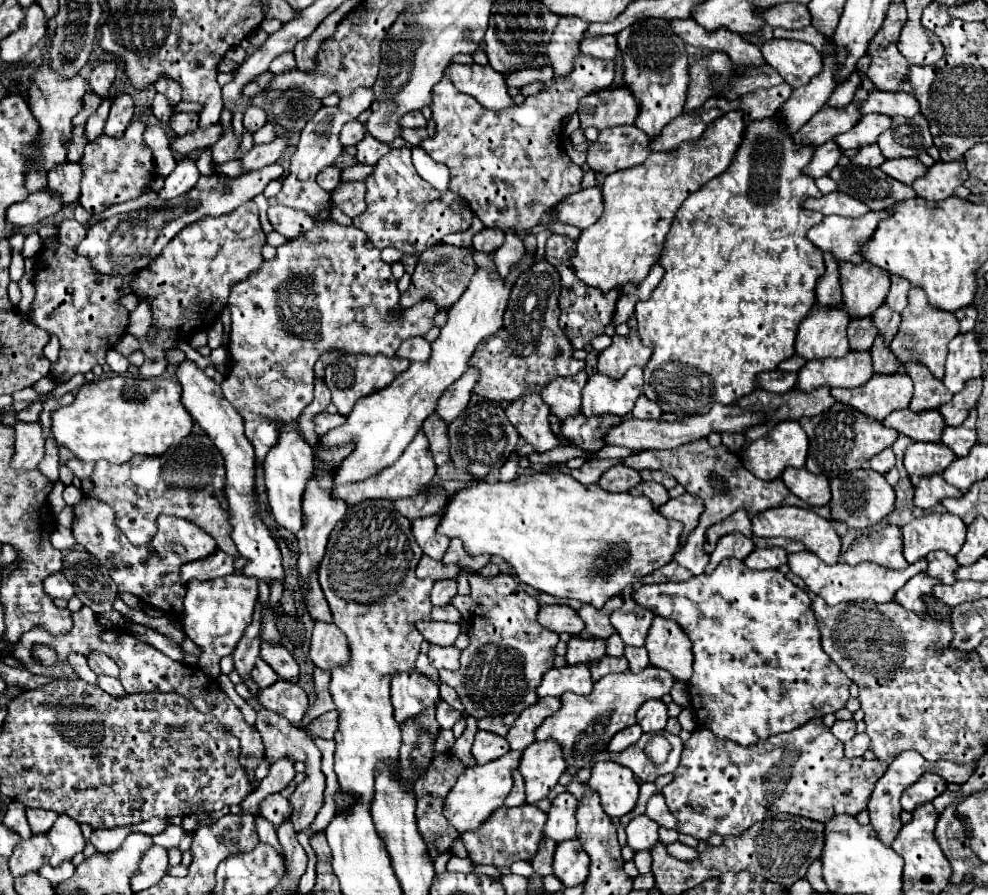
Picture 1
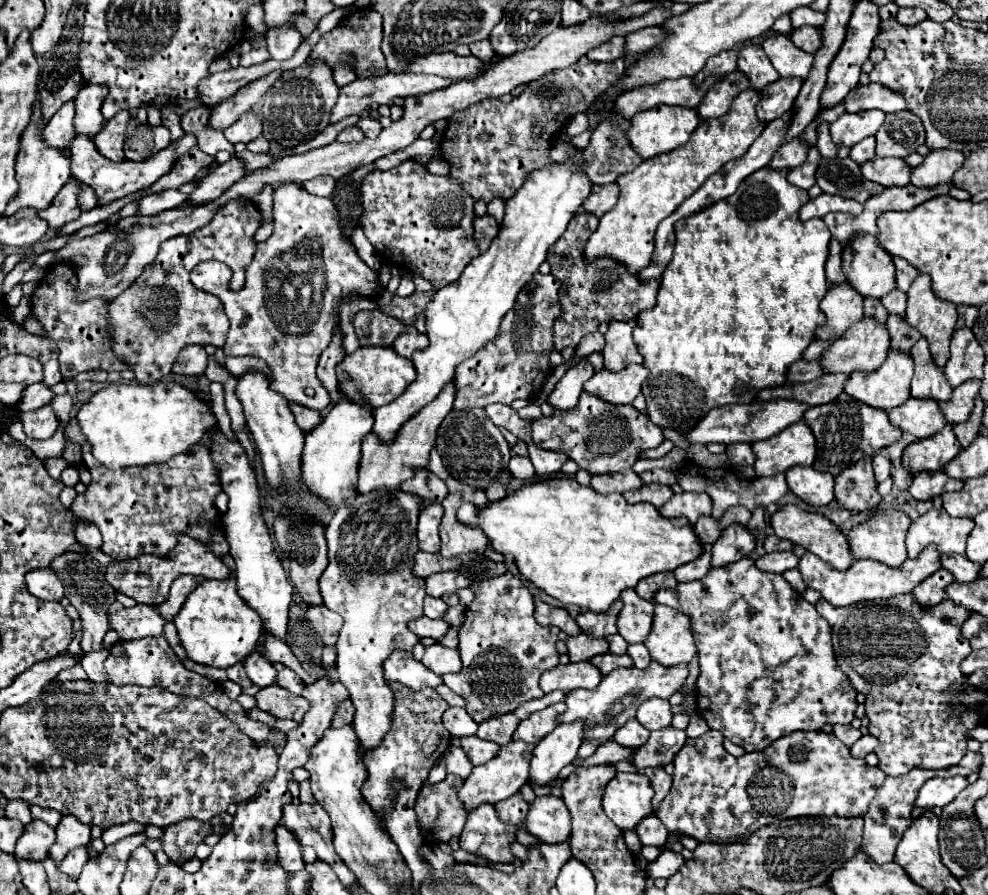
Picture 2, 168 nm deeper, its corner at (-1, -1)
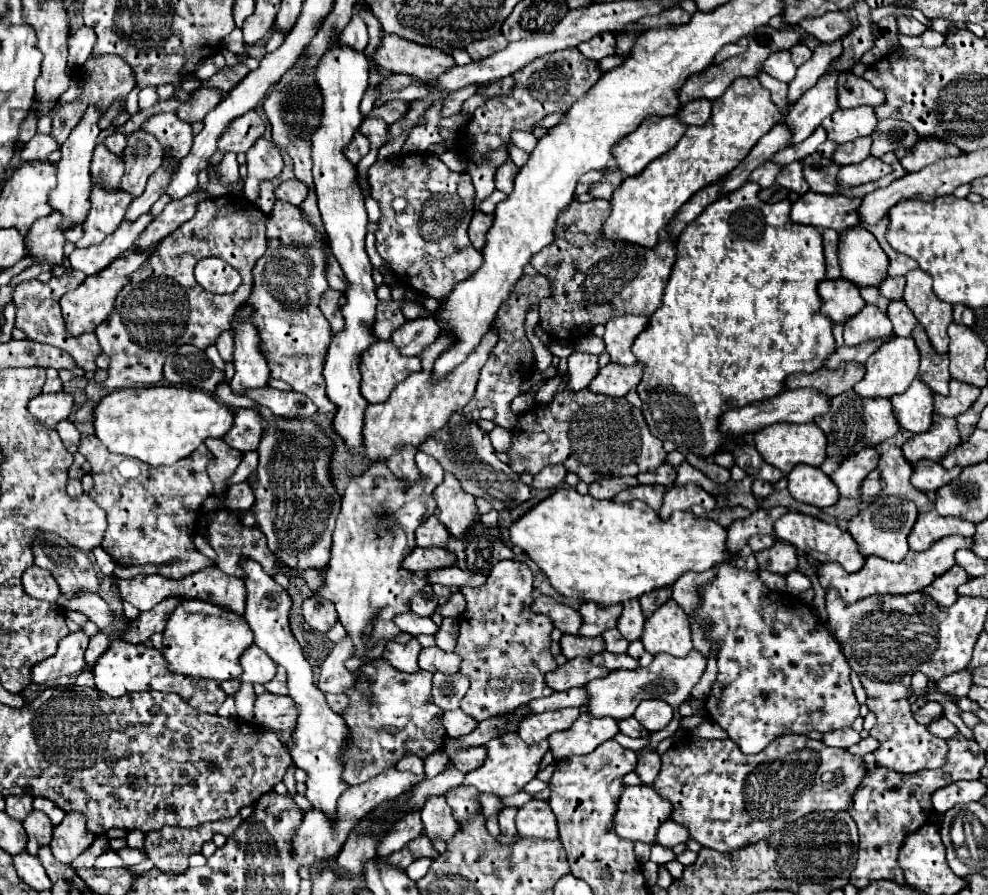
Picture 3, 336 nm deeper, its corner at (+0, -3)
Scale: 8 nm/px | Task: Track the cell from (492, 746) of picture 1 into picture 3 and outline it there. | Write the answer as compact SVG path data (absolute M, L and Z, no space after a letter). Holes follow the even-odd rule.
M454 740L446 746L446 752L448 752L448 756L452 758L454 766L456 766L462 774L468 774L468 772L476 770L478 766L482 766L482 762L484 762L484 758L486 758L486 748L484 748L484 746L466 748L466 750L456 750L456 742L454 742Z

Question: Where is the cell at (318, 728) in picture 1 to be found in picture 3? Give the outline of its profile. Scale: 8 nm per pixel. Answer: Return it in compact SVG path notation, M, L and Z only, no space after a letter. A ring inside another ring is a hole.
M327 693L326 700L328 704L330 704L330 708L334 712L342 712L346 706L348 706L348 698L346 698L346 694L333 694Z

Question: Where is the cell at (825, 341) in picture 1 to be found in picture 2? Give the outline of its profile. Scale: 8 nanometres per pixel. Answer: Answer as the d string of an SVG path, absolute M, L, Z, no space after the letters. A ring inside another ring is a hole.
M849 284L829 286L821 300L821 310L825 312L827 322L815 330L815 340L833 342L863 318L863 296L859 296Z

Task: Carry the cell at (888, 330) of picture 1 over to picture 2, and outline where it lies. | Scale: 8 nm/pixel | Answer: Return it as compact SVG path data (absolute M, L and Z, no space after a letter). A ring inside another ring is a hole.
M891 290L887 296L881 298L881 304L885 306L885 310L889 314L897 314L897 316L905 316L905 300L907 296L903 292L897 292L897 290Z

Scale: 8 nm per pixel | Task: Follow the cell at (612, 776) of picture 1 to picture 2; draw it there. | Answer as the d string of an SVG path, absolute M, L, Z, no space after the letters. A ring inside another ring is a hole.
M617 772L605 786L603 810L621 830L635 830L653 812L651 798L653 790L645 774Z

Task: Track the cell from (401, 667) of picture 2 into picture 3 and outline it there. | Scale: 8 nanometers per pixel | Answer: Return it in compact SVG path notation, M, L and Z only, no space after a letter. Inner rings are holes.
M412 638L408 644L398 644L398 642L390 642L384 648L382 658L388 660L396 670L402 672L418 672L418 654L420 654L422 646L416 638Z

